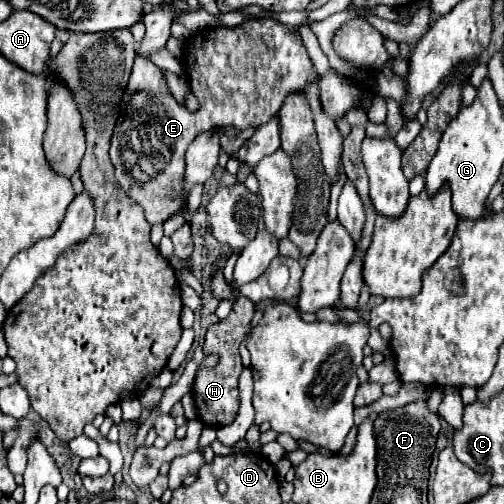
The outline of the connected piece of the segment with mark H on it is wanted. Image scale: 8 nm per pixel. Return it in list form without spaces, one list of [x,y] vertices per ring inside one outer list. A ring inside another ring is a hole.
[[[236,296],[234,298],[232,312],[224,320],[208,326],[206,342],[204,342],[204,348],[202,350],[204,350],[204,356],[216,354],[218,356],[218,364],[212,366],[212,368],[208,368],[208,366],[198,368],[196,378],[194,378],[194,388],[192,388],[192,396],[194,396],[194,404],[196,404],[196,416],[206,426],[222,428],[226,424],[232,424],[234,418],[236,418],[236,414],[238,414],[238,406],[240,406],[240,398],[238,398],[238,376],[244,370],[242,358],[238,354],[238,346],[240,346],[242,338],[248,332],[250,320],[254,316],[254,310],[256,310],[256,304],[254,302],[250,302],[244,296]]]

